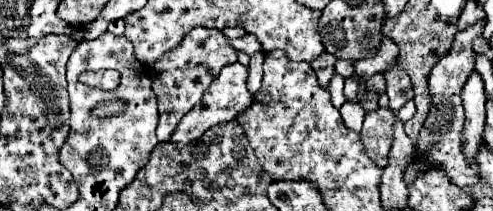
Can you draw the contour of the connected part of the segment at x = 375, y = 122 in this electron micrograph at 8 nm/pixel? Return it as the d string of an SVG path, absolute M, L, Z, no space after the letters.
M409 99L401 107L399 113L379 107L365 115L365 123L361 129L361 141L363 141L367 157L373 159L373 163L377 163L379 169L383 169L387 165L387 153L389 153L391 139L393 139L391 125L395 121L403 121L403 123L409 121L413 113L415 113L415 101Z

